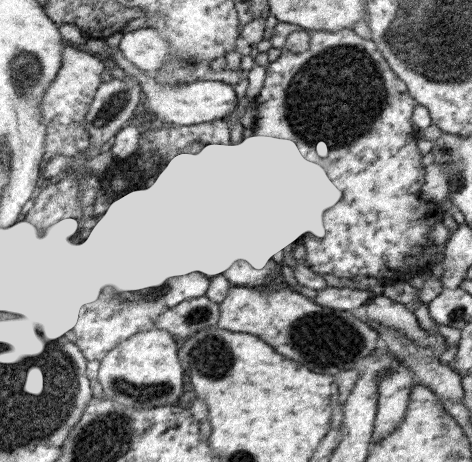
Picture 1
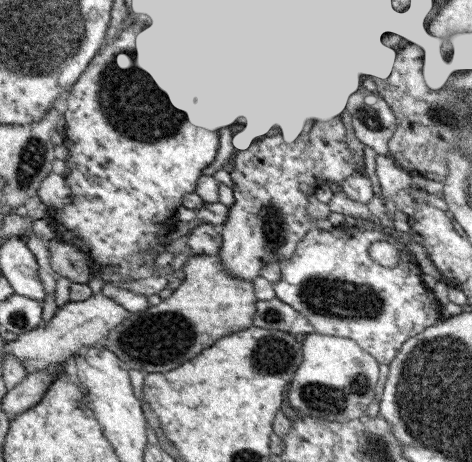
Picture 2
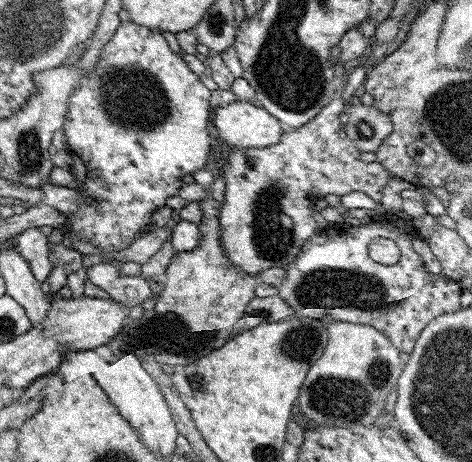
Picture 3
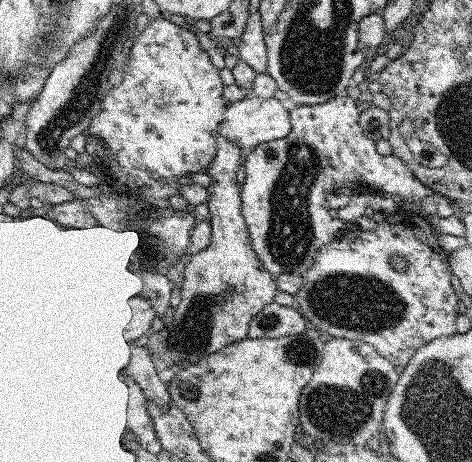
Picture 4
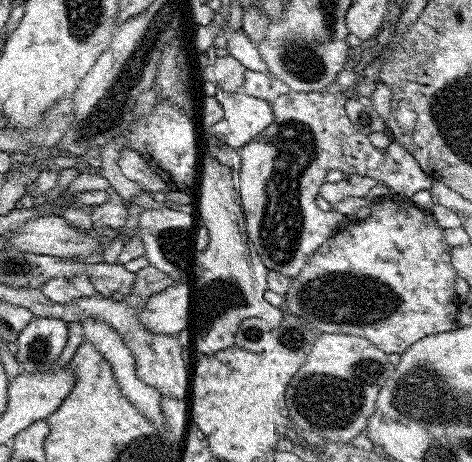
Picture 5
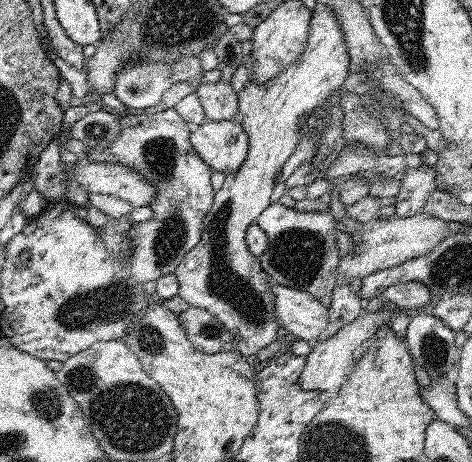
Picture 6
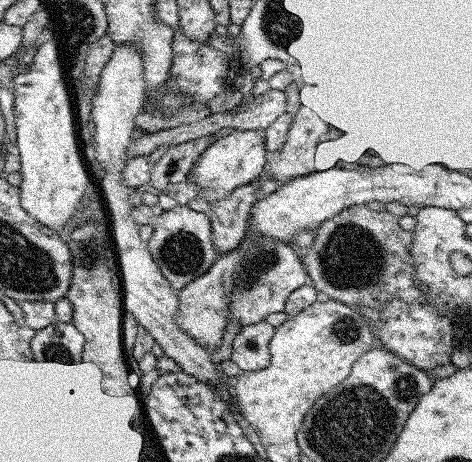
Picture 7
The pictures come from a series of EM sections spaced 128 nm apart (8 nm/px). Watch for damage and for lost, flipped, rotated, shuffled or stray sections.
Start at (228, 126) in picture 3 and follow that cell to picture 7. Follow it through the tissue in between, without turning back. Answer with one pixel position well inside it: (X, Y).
(238, 159)

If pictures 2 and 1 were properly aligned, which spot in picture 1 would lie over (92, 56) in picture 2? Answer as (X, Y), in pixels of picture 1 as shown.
(379, 56)

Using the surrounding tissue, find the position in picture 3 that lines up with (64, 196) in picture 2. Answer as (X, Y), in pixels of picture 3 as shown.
(52, 198)

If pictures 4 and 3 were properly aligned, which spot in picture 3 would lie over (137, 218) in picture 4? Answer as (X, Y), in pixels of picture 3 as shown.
(123, 218)

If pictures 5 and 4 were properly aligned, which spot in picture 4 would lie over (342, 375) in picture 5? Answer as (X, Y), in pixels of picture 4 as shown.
(359, 387)

